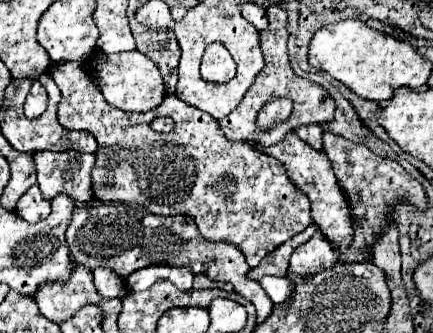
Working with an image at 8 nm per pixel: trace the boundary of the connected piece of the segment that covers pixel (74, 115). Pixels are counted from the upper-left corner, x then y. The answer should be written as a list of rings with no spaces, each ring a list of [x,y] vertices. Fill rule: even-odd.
[[[64,62],[58,68],[50,66],[46,72],[54,78],[62,92],[62,100],[58,104],[60,126],[64,126],[66,130],[86,130],[94,134],[98,142],[96,164],[92,170],[94,194],[98,200],[138,204],[144,206],[148,212],[162,216],[190,216],[206,240],[228,242],[240,248],[250,268],[258,266],[270,250],[284,244],[288,238],[306,230],[312,224],[310,202],[306,194],[302,194],[302,190],[296,188],[296,184],[288,178],[284,166],[272,156],[260,152],[254,142],[232,142],[224,138],[218,122],[210,114],[188,106],[174,94],[166,96],[156,112],[126,112],[110,106],[104,100],[102,92],[88,78],[80,62]],[[154,116],[170,116],[176,122],[174,130],[168,134],[154,132],[150,128],[150,120]]]

